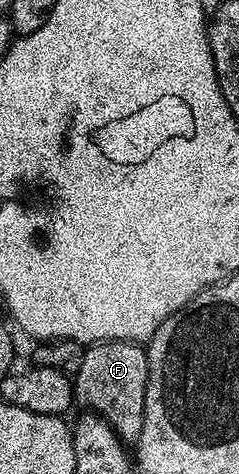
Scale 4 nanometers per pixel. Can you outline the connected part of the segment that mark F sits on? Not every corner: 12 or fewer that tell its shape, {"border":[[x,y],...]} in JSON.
{"border":[[96,341],[73,375],[74,404],[123,443],[139,437],[147,351]]}

